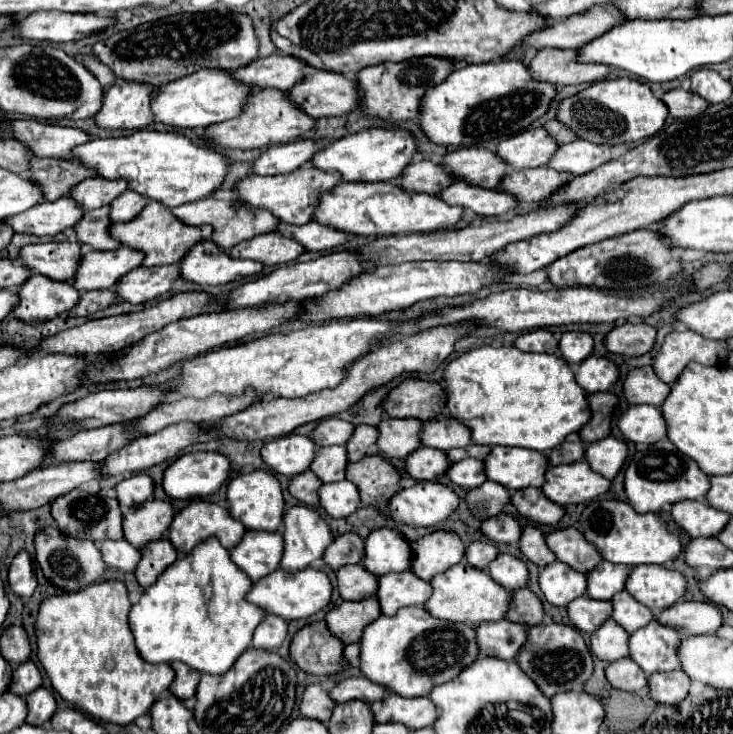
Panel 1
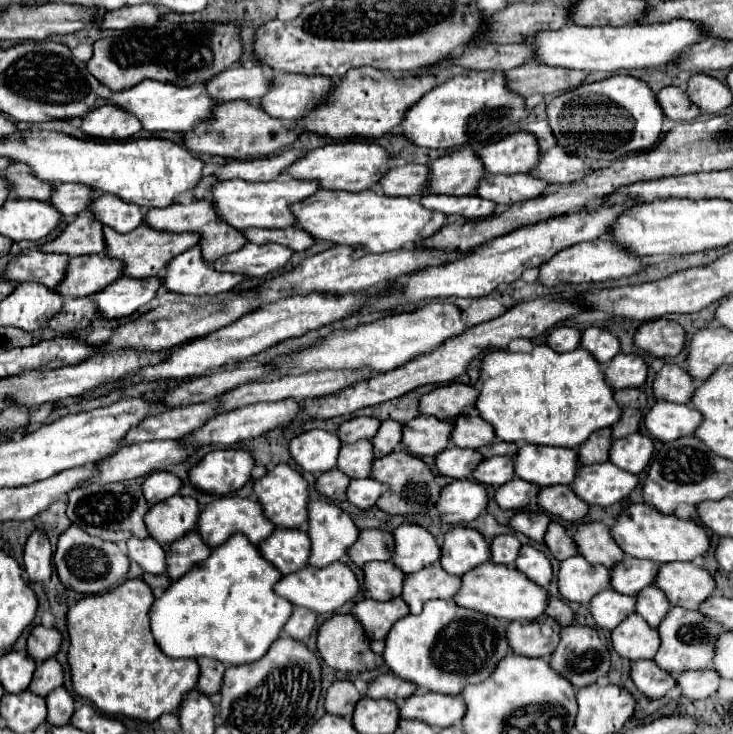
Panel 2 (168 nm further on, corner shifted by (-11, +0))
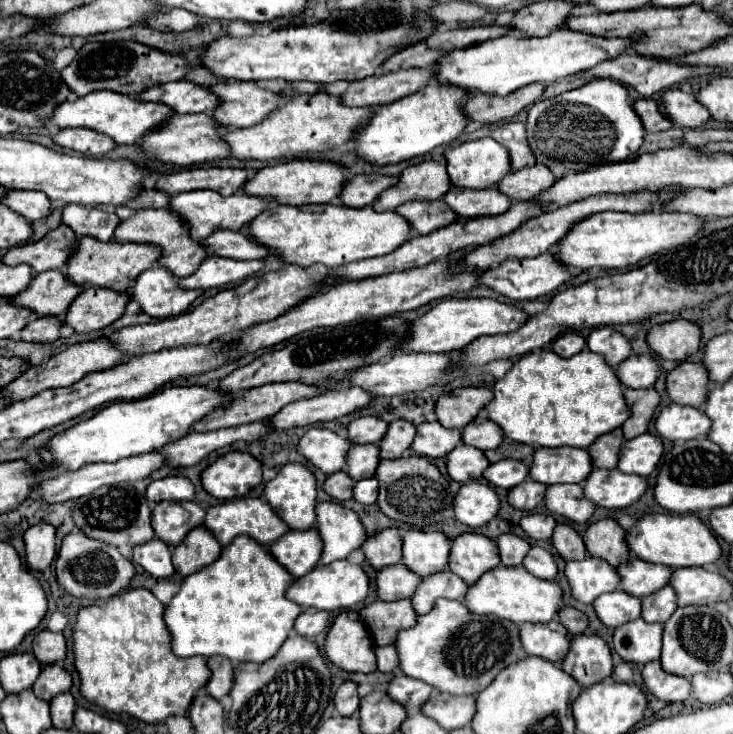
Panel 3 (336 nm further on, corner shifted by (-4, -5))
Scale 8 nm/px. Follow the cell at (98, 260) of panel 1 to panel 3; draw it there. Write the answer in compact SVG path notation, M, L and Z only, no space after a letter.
M49 270L35 276L27 290L13 296L13 304L33 310L37 316L63 316L69 304L79 296L83 288L69 284L61 270Z

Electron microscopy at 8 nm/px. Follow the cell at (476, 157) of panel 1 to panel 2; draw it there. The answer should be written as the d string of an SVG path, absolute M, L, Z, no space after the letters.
M460 147L440 159L434 159L428 175L430 195L472 195L476 181L482 179L480 163L470 147Z

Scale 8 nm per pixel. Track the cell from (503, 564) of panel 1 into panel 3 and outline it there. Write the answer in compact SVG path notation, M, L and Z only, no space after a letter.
M539 546L529 550L529 554L523 560L523 568L529 570L529 574L543 580L553 580L557 576L557 564L555 564L553 554L549 554L547 550Z

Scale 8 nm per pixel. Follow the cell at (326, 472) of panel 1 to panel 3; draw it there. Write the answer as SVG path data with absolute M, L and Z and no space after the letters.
M357 444L347 452L347 474L353 480L371 478L379 464L379 446L377 444Z

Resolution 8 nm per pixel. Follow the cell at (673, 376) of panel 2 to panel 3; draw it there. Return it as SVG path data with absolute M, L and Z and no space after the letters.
M683 362L667 374L665 390L671 402L699 408L707 398L707 372L701 364Z

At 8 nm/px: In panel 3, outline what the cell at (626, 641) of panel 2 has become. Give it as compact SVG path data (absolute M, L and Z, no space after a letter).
M637 618L613 632L613 648L625 662L647 664L661 656L661 634L661 624L647 624Z

